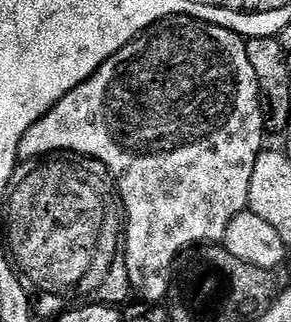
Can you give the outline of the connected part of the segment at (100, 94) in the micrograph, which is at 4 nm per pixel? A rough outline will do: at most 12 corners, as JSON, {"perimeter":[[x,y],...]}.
{"perimeter":[[162,18],[25,136],[97,160],[130,289],[222,243],[265,149],[242,34]]}

